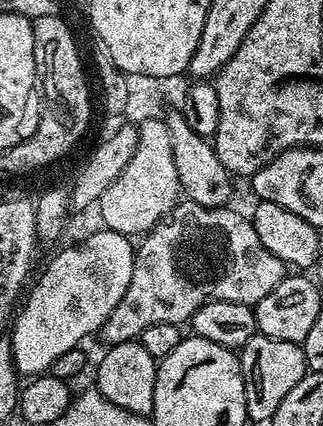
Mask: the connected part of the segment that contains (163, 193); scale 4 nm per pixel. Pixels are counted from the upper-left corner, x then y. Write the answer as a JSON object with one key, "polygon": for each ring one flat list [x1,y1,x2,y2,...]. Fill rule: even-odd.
{"polygon":[[163,119,146,120,138,124,138,146,134,150,134,158,118,174,116,181,102,194,98,205,100,220,110,232,133,234,152,216,152,204,159,200,168,200,171,196,181,195,178,174,174,170,174,158,170,146,170,134,167,123]]}

